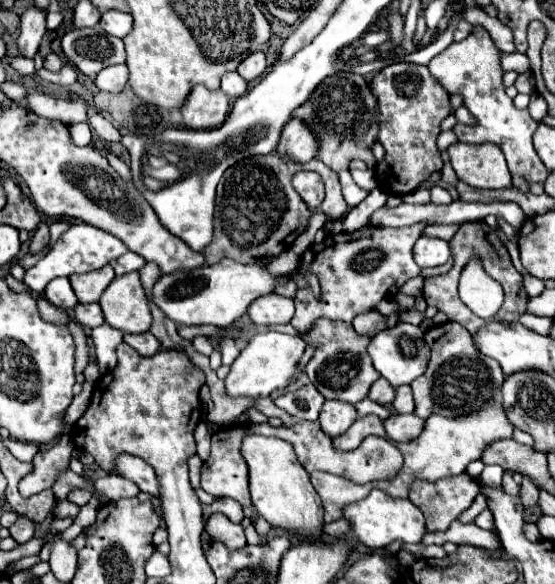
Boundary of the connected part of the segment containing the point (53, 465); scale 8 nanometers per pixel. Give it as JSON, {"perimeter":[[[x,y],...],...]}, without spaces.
{"perimeter":[[[69,435],[61,437],[47,451],[39,451],[33,459],[33,473],[20,481],[20,493],[27,498],[43,489],[51,489],[57,477],[69,469],[69,457],[73,451],[73,441]]]}

